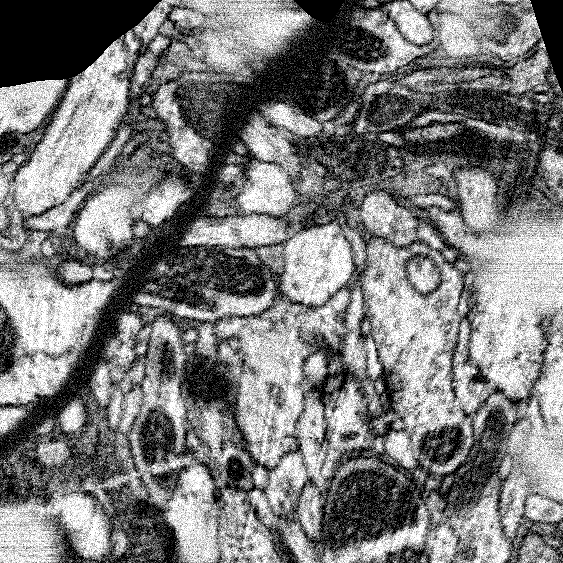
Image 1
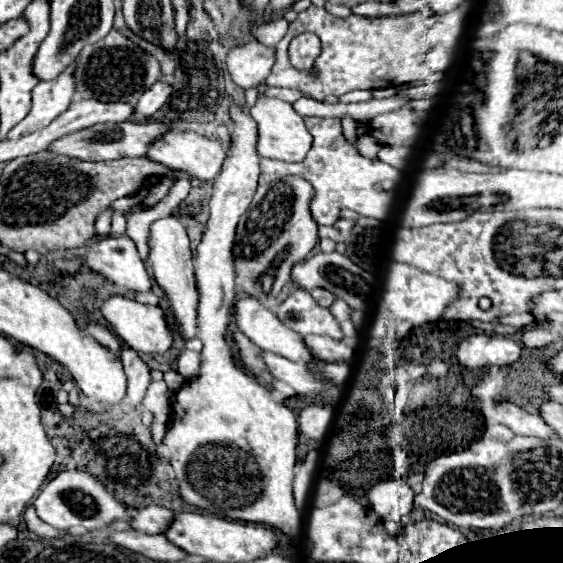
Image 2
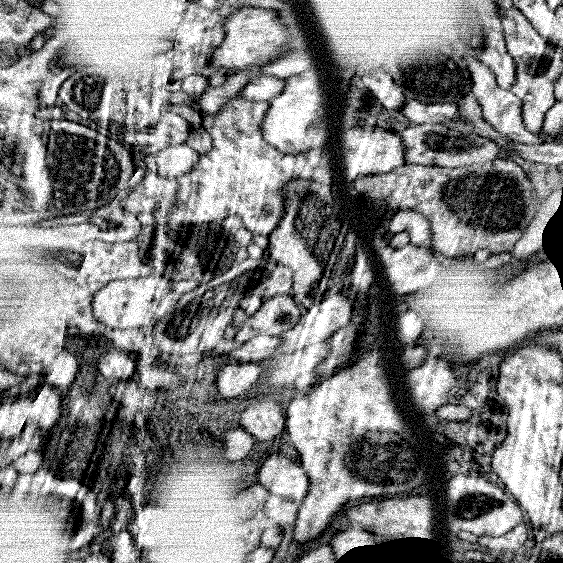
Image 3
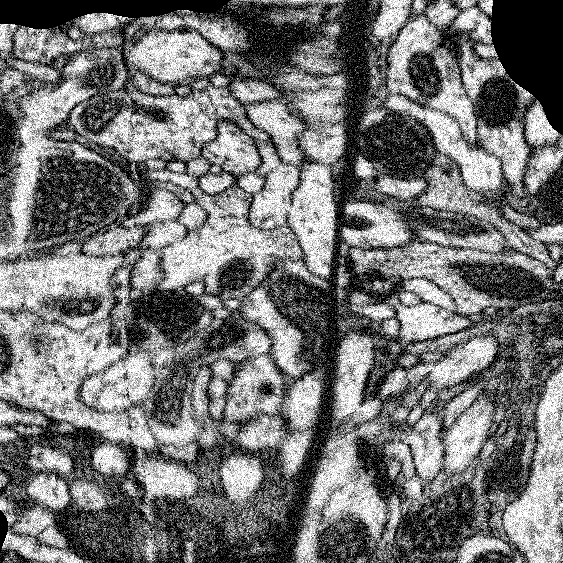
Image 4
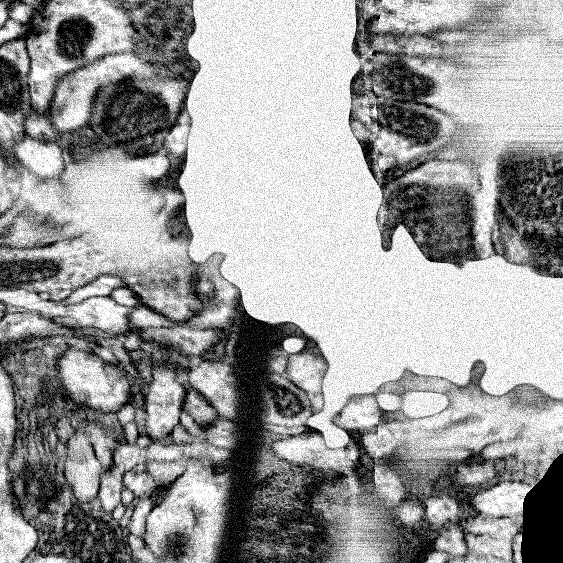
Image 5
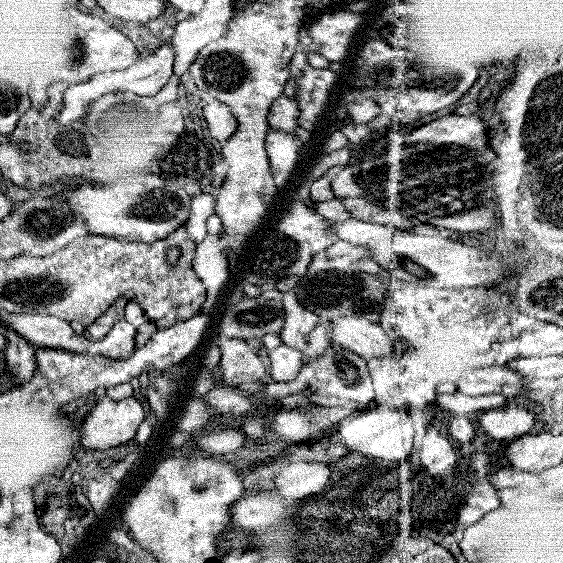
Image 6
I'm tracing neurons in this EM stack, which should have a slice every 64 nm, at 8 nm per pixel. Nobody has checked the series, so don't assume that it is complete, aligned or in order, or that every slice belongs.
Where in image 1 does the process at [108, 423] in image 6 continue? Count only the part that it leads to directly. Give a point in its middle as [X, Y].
[101, 228]

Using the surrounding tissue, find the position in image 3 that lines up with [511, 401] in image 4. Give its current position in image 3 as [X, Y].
[462, 378]

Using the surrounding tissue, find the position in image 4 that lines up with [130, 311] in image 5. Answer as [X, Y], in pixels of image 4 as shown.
[403, 311]

